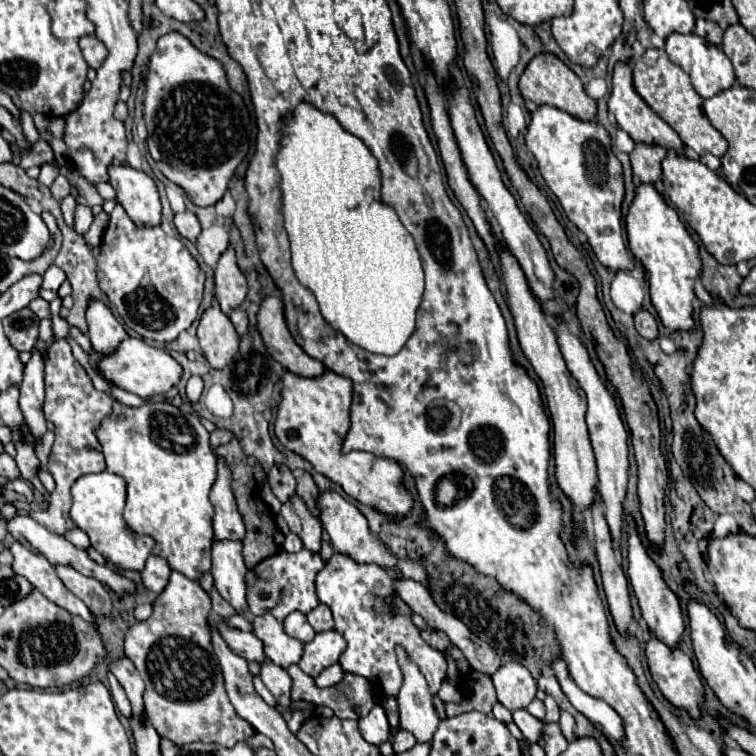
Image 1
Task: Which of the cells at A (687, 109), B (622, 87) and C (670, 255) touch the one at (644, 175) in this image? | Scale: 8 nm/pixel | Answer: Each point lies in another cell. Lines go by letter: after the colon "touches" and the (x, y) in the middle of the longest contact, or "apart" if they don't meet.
A: apart
B: touches (654, 143)
C: touches (647, 182)

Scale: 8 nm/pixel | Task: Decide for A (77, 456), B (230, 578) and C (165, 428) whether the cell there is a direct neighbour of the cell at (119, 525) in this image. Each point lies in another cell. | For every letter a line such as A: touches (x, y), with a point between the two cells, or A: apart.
A: touches (71, 494)
B: apart
C: touches (124, 507)

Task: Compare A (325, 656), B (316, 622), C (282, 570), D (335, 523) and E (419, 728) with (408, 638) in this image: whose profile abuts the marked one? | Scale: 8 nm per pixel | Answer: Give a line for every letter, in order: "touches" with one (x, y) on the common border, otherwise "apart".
A: touches (343, 639)
B: touches (331, 613)
C: touches (315, 584)
D: touches (363, 563)
E: touches (415, 665)

